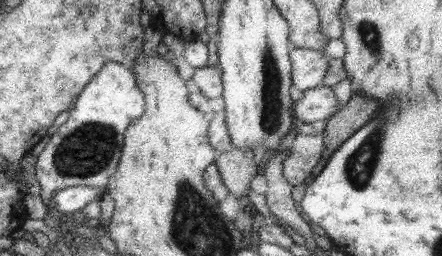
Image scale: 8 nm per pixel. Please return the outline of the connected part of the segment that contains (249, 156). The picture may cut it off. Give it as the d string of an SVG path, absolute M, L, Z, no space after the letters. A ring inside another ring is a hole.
M232 146L216 159L224 186L238 200L248 195L252 179L260 173L252 151L253 149L242 150Z

